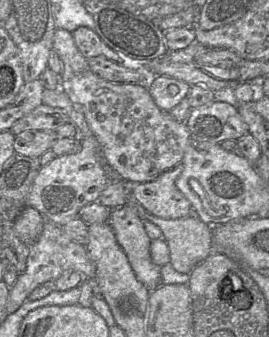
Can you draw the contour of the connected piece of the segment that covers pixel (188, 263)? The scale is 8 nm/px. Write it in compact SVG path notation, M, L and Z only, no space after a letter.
M131 193L127 205L134 208L142 220L147 219L161 229L169 246L170 262L177 272L191 273L213 252L211 227L199 217L157 217L149 213Z

